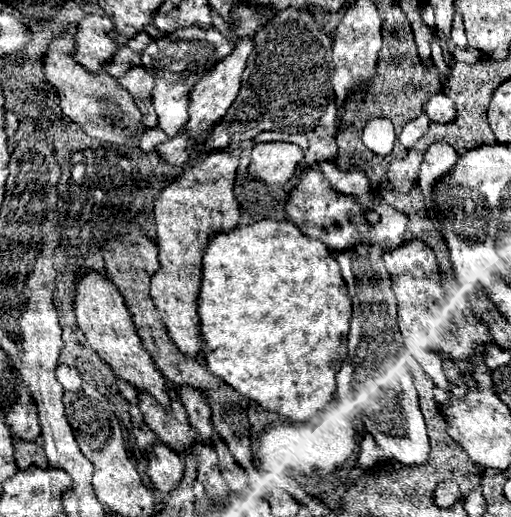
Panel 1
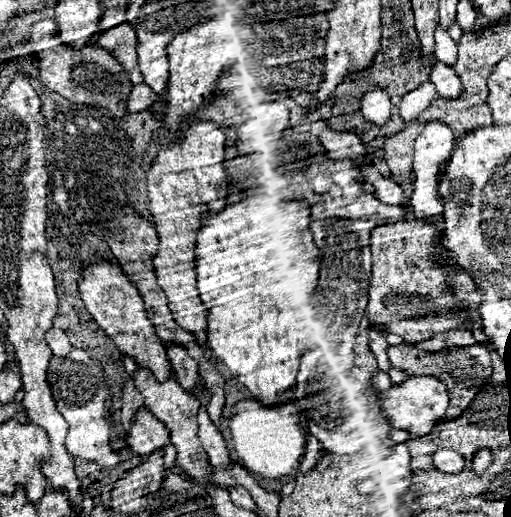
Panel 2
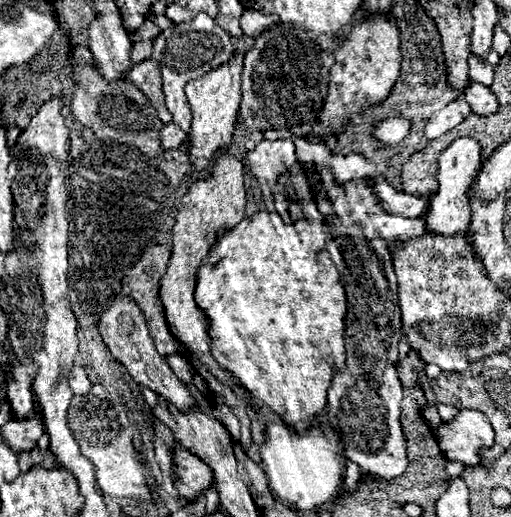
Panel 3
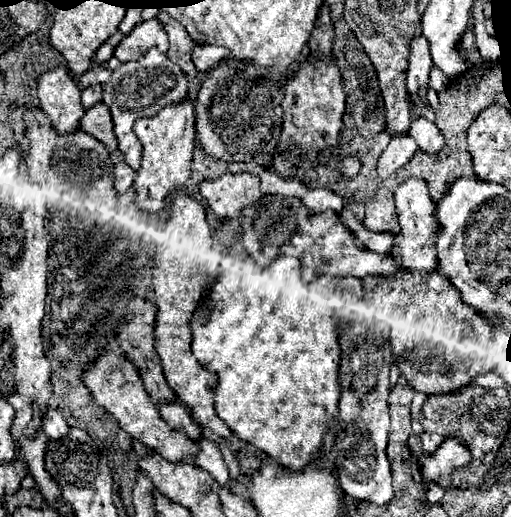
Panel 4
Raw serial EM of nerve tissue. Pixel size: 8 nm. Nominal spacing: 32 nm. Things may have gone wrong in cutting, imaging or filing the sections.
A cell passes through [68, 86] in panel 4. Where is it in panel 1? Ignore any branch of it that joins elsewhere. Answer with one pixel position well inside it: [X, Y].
[94, 45]

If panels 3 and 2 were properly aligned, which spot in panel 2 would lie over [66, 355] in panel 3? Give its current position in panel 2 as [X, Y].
[42, 312]

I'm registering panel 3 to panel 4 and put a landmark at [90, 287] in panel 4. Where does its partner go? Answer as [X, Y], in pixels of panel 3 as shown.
[112, 238]

